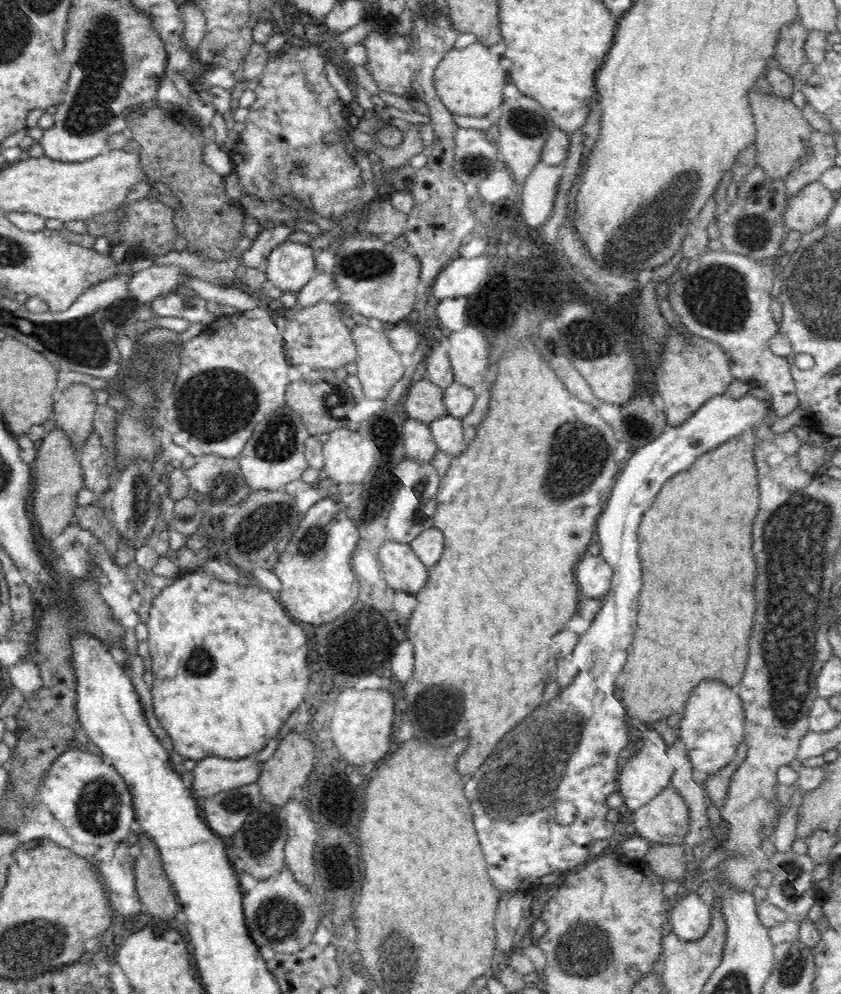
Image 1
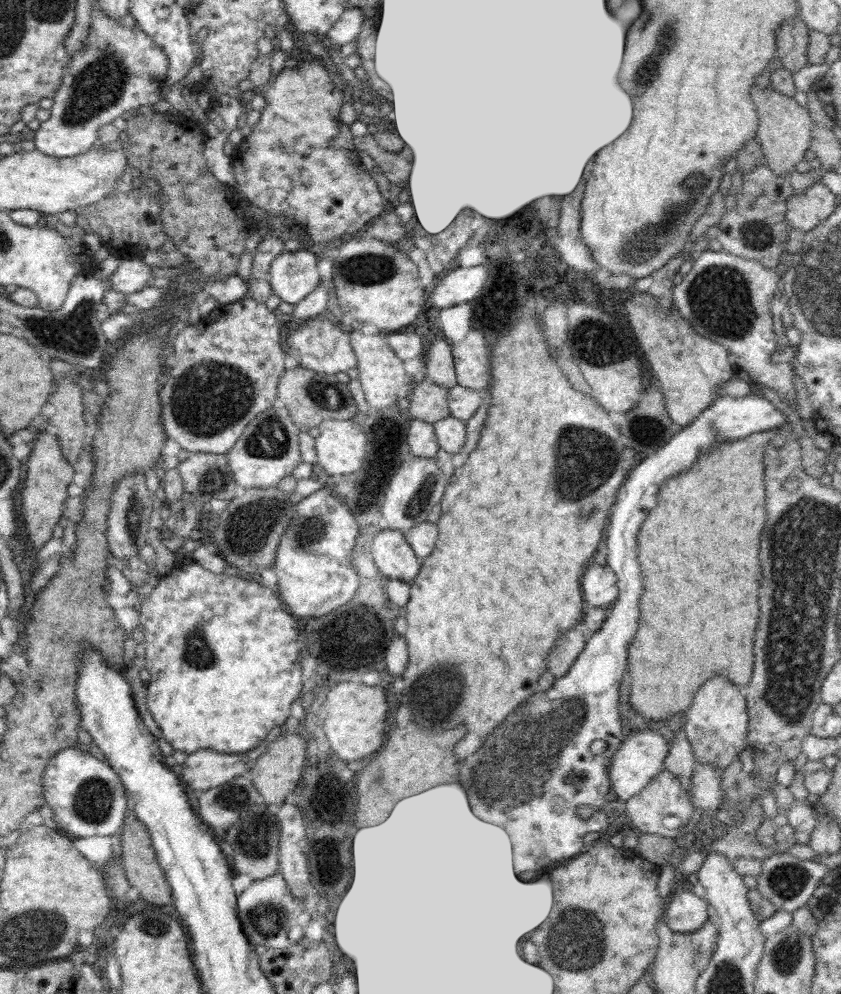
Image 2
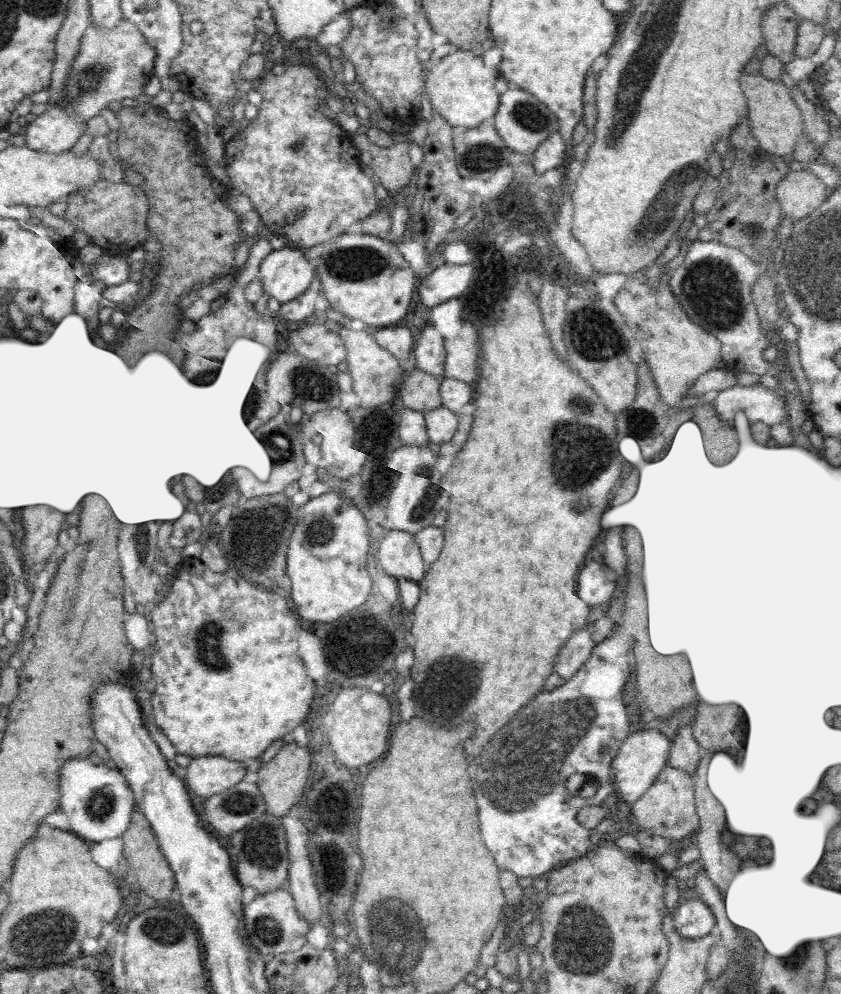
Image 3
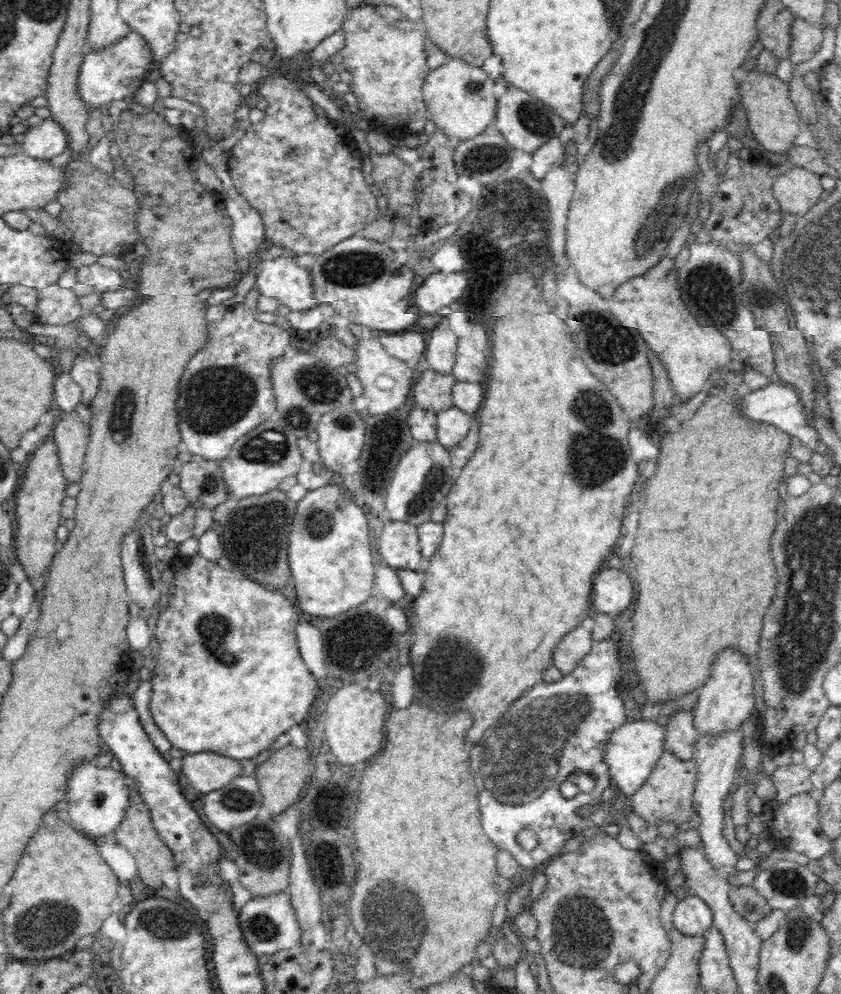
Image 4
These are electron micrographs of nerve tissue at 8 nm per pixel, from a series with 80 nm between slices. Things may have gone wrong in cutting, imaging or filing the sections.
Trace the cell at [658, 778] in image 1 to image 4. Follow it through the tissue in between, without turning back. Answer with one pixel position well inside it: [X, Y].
[633, 749]

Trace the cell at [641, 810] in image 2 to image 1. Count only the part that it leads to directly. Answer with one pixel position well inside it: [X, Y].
[664, 820]

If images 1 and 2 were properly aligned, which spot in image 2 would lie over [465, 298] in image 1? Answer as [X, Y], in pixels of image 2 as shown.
[470, 304]

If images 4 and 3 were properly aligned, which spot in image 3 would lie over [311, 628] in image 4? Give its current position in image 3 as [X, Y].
[312, 633]

